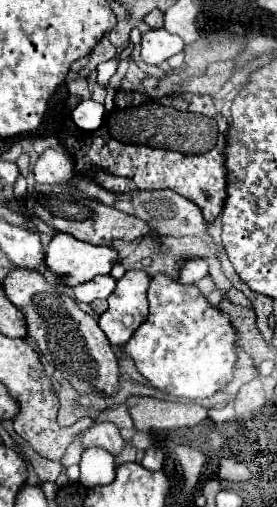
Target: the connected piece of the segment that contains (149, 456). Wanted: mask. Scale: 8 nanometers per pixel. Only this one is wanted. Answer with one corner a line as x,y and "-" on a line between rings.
150,447
144,453
142,467
146,467
148,471
158,471
158,469
162,469
162,461
164,461
164,453
158,447

